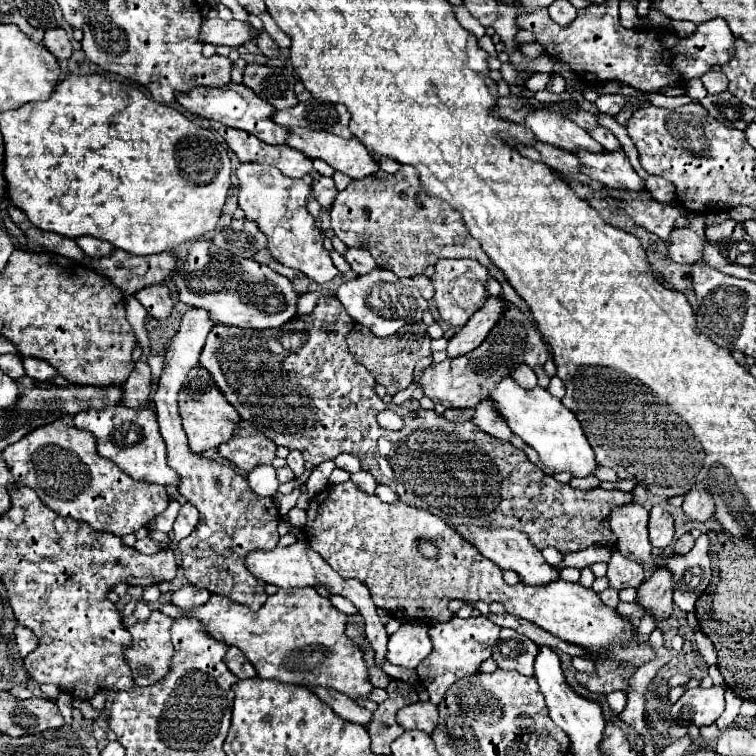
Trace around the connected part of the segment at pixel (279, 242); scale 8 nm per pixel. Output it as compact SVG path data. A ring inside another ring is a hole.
M240 164L238 176L238 206L244 210L246 220L254 220L258 230L266 236L268 250L278 264L294 268L316 284L330 282L338 270L334 268L328 250L322 246L322 236L314 226L308 212L312 176L300 180L286 178L278 168L266 164Z

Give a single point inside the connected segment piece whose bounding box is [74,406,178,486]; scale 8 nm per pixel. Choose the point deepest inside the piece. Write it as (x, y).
(130, 437)

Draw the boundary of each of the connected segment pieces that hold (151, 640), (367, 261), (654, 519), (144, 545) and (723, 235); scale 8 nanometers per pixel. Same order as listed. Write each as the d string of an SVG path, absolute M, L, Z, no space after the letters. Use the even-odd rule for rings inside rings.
M154 610L148 616L148 620L136 622L134 626L126 628L132 636L132 642L126 648L126 662L132 670L132 678L134 678L136 684L140 684L140 686L156 684L170 670L170 656L174 652L174 648L170 644L170 626L172 626L172 622L168 620L168 616L162 616L162 612Z
M348 248L346 254L344 254L344 258L346 258L346 262L352 266L354 274L358 274L358 276L368 274L368 272L372 272L372 270L376 268L374 258L372 258L366 250L362 250L362 248L360 248L360 250L358 250L358 248Z
M654 506L650 510L648 532L650 532L650 544L656 546L656 548L666 548L672 542L672 538L674 538L674 520L668 512L664 512L662 506Z
M146 536L144 540L138 540L136 542L136 550L142 552L142 554L154 554L154 552L160 552L162 549L162 544L154 542L150 536Z
M726 220L726 222L722 222L722 224L712 224L712 226L706 228L706 236L708 236L710 240L714 240L714 242L726 240L726 238L732 236L735 226L736 222L733 220Z

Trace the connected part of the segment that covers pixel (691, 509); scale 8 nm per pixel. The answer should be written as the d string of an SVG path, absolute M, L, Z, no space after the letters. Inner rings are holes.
M696 482L694 488L684 496L684 504L682 504L684 514L690 520L710 520L714 514L714 500L712 494L708 492L708 488L702 482Z

